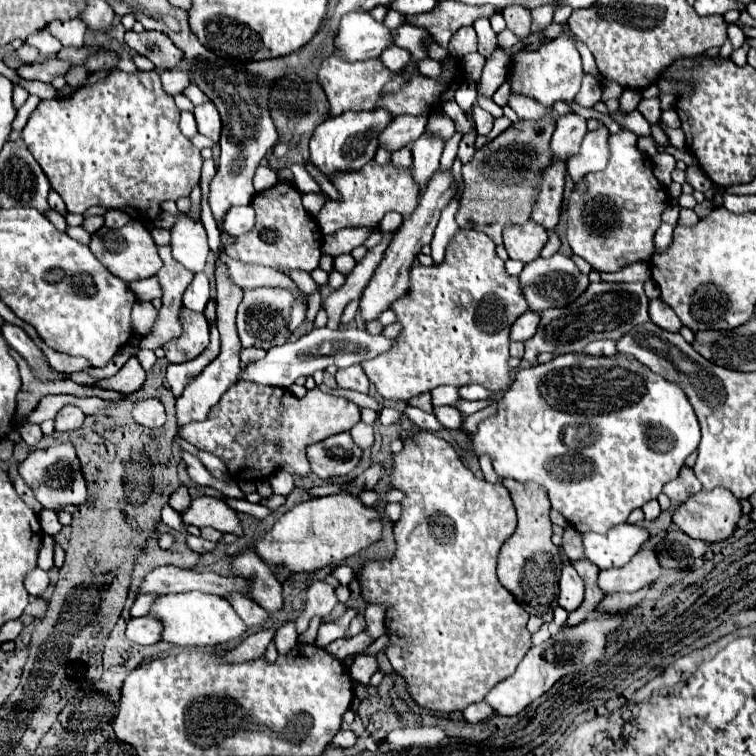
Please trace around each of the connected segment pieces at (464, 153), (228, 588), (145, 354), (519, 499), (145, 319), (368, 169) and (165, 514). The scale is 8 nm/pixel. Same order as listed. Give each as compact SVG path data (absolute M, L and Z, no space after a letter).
M472 131L468 135L464 135L464 139L460 143L460 149L458 149L458 157L462 159L462 163L468 163L472 159L474 149L472 149L472 143L470 141L474 141L474 133Z
M164 565L150 571L144 577L138 589L138 595L146 595L146 593L168 595L168 593L180 593L180 591L202 591L202 593L214 593L220 597L226 597L232 591L240 591L246 595L246 581L236 577L222 577L212 571L198 573L194 569Z
M150 349L141 350L136 357L146 373L152 369L154 363L157 361L154 351Z
M512 479L502 481L516 505L518 511L518 527L516 533L504 543L498 557L498 579L500 583L514 595L516 603L520 603L530 615L538 615L544 621L552 619L552 611L558 605L558 577L562 569L560 549L552 545L552 523L550 523L550 501L546 491L538 485L522 485Z
M138 301L132 309L132 327L140 335L148 335L158 319L158 309L152 303Z
M368 161L362 169L358 171L338 171L330 177L330 181L334 183L334 187L340 193L338 201L330 201L326 203L326 207L322 209L320 217L318 217L318 227L322 229L324 235L334 233L338 229L344 227L370 227L376 229L376 225L380 223L380 219L388 213L388 211L396 211L402 217L408 217L420 199L420 187L412 177L410 169L398 169L396 165L378 165L376 161Z
M166 503L166 505L162 507L162 521L164 521L168 527L172 527L174 531L182 531L182 519L180 519L178 511L174 511L174 509L170 507L170 503Z

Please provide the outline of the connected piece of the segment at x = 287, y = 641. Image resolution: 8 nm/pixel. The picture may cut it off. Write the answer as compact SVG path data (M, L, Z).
M288 621L288 623L282 625L282 627L276 631L276 635L274 635L278 653L288 653L288 651L296 645L296 639L298 639L296 621Z

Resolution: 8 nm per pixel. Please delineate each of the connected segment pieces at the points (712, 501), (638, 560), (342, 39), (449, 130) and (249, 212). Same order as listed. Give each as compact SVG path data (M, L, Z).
M712 489L712 491L700 491L700 493L688 497L684 503L680 503L672 515L672 521L686 535L690 535L694 539L702 539L706 543L714 543L714 541L724 541L732 535L740 515L742 515L740 501L728 489Z
M640 551L636 553L628 565L612 567L600 573L600 589L604 593L616 591L638 591L652 583L660 575L660 565L654 557L654 551Z
M348 13L342 17L338 37L334 39L334 47L340 49L348 61L380 57L380 53L392 45L392 31L370 13Z
M432 111L430 121L426 125L425 132L440 135L443 139L450 139L455 133L455 124L443 111Z
M232 207L222 217L222 229L234 237L250 231L252 225L254 225L254 209L252 207Z

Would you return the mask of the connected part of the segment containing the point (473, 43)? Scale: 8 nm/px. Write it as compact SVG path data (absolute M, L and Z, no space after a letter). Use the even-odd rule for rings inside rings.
M462 27L454 33L450 45L448 45L448 51L450 55L462 59L464 55L468 53L474 53L478 49L478 37L476 37L476 31L474 27Z

